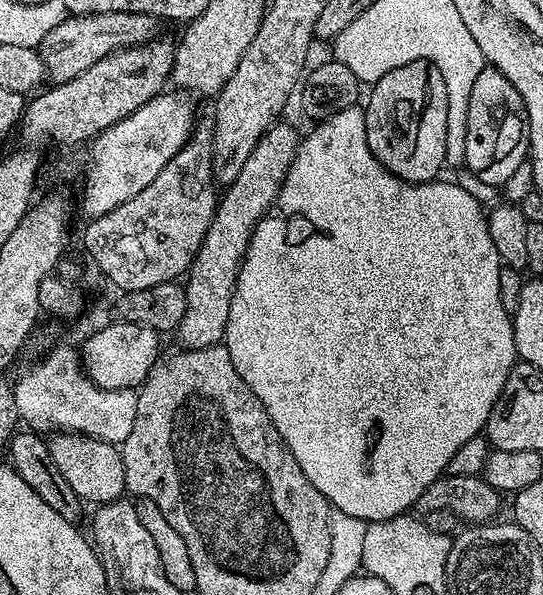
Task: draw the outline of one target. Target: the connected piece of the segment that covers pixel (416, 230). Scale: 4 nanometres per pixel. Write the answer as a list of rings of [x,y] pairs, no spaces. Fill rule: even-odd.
[[[364,108],[344,109],[312,127],[314,129],[306,137],[304,134],[300,138],[297,154],[287,171],[285,182],[281,184],[279,195],[272,207],[269,208],[265,218],[259,222],[251,235],[245,257],[241,260],[241,270],[237,276],[235,289],[231,295],[231,309],[227,319],[227,331],[223,344],[226,351],[231,355],[231,363],[235,363],[235,371],[239,371],[243,383],[247,383],[247,387],[251,387],[251,391],[255,391],[255,395],[259,395],[259,403],[263,403],[267,415],[271,415],[271,423],[275,427],[275,431],[279,431],[279,435],[287,443],[291,455],[295,455],[295,463],[299,463],[299,467],[303,467],[303,475],[307,475],[307,479],[311,479],[314,487],[329,500],[330,506],[333,509],[343,511],[347,515],[355,515],[366,523],[386,521],[392,517],[400,517],[406,511],[412,510],[417,504],[419,495],[423,495],[423,491],[427,491],[427,487],[431,487],[431,483],[438,481],[448,470],[455,451],[459,451],[459,447],[463,447],[463,443],[467,443],[467,439],[478,436],[484,430],[487,419],[491,415],[491,411],[495,407],[514,365],[518,364],[519,361],[515,347],[515,335],[513,334],[513,318],[499,300],[499,271],[503,268],[501,256],[499,251],[495,251],[495,243],[491,243],[491,231],[489,230],[486,210],[474,197],[467,195],[467,191],[463,191],[463,187],[452,180],[449,180],[449,182],[445,181],[446,179],[438,179],[414,185],[399,179],[391,171],[383,168],[379,159],[375,159],[375,155],[367,143]]]

